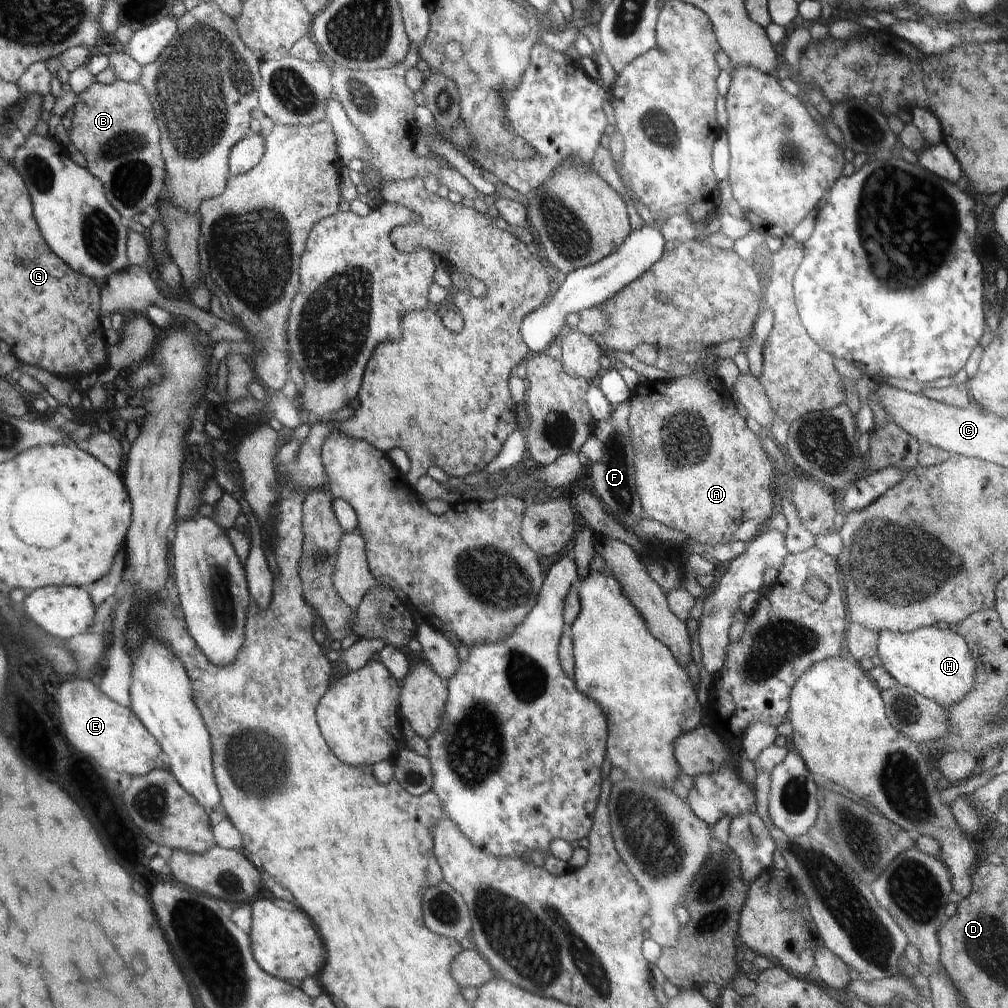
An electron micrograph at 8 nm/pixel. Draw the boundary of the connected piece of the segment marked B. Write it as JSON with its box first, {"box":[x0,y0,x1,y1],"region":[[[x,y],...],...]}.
{"box":[69,79,166,220],"region":[[[116,79],[112,84],[105,85],[96,81],[90,88],[87,88],[78,95],[78,102],[76,102],[73,108],[75,114],[74,118],[71,119],[72,129],[69,134],[71,143],[82,152],[82,156],[86,159],[87,169],[91,171],[96,178],[99,178],[100,182],[103,182],[105,188],[108,188],[108,198],[112,198],[112,206],[115,207],[117,211],[120,211],[120,214],[123,215],[124,218],[132,220],[132,216],[136,216],[136,214],[140,215],[140,212],[146,212],[148,206],[154,207],[154,204],[158,204],[166,187],[166,160],[162,155],[161,134],[158,120],[155,118],[154,107],[151,105],[151,99],[147,94],[147,90],[138,82],[129,83]]]}

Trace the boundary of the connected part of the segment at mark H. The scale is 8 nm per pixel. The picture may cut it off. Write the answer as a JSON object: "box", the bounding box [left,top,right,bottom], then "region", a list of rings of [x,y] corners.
{"box":[877,627,975,709],"region":[[[922,627],[909,633],[882,629],[877,635],[877,655],[886,672],[900,685],[935,700],[945,709],[958,704],[974,686],[975,660],[963,636],[949,629]]]}

